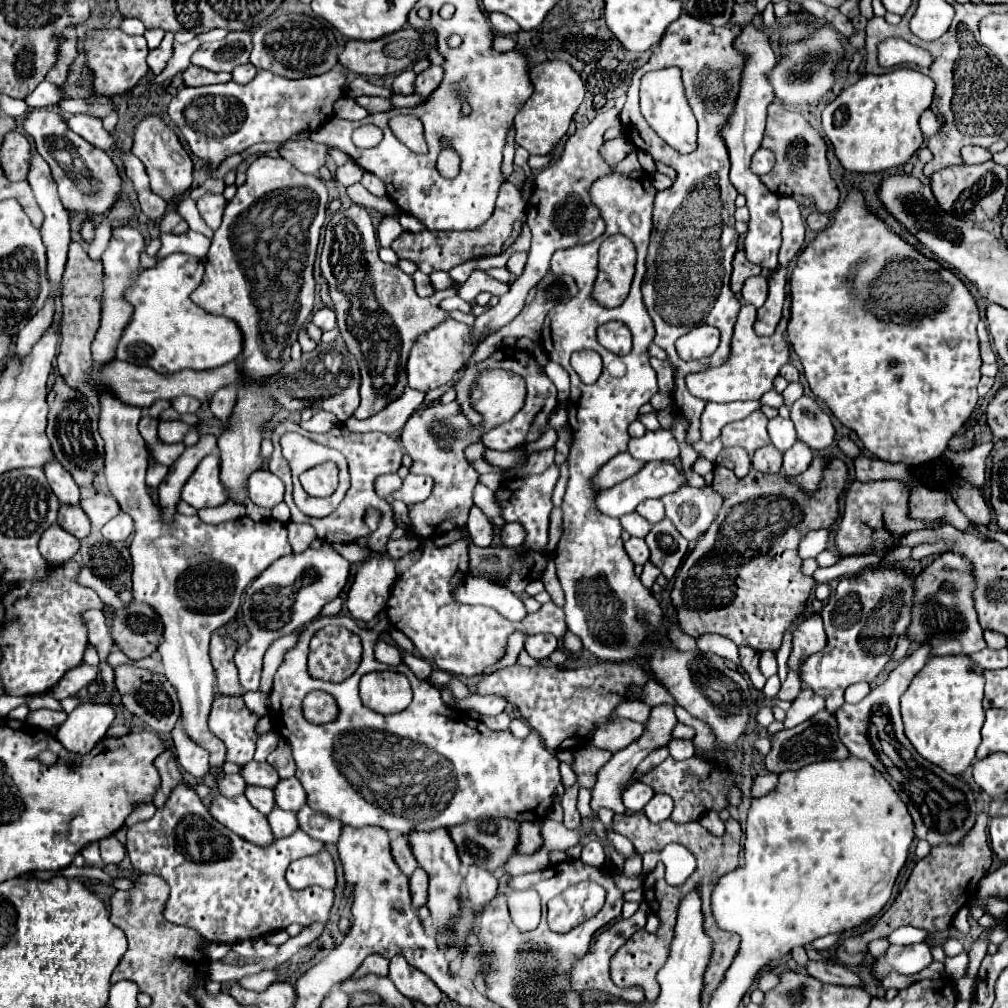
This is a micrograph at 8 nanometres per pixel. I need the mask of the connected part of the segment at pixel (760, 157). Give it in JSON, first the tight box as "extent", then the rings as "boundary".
{"extent":[750,149,774,175],"boundary":[[[758,149],[758,151],[754,153],[752,163],[750,163],[752,173],[756,173],[756,175],[766,175],[772,167],[774,167],[774,153],[770,153],[768,149]]]}

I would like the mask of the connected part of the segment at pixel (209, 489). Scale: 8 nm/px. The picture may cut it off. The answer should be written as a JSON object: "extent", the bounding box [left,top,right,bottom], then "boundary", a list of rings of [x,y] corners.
{"extent":[182,453,228,509],"boundary":[[[212,453],[196,467],[196,471],[182,487],[182,501],[192,505],[194,509],[202,509],[206,505],[218,507],[226,503],[228,497],[220,485],[218,471],[220,471],[220,461],[218,461],[218,455]]]}

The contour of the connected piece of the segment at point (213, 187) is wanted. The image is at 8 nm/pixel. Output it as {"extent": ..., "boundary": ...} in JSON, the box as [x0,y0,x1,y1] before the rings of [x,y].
{"extent":[190,179,224,201],"boundary":[[[208,179],[208,181],[204,181],[202,185],[198,185],[196,189],[190,189],[190,197],[194,199],[194,201],[198,201],[198,197],[202,197],[202,195],[206,195],[206,193],[222,193],[224,191],[224,183],[222,181],[212,181],[212,179]]]}

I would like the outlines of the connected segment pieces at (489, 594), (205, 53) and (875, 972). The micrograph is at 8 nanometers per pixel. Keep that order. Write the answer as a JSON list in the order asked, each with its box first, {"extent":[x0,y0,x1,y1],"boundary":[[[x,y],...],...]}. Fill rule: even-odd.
[{"extent":[452,575,526,621],"boundary":[[[468,575],[454,589],[452,597],[454,601],[460,601],[466,605],[490,605],[510,621],[520,621],[526,617],[526,609],[522,601],[512,591],[508,591],[506,587],[494,585],[492,581],[482,577]]]},{"extent":[190,31,252,73],"boundary":[[[232,31],[220,41],[204,43],[198,51],[190,57],[190,63],[214,73],[226,71],[232,73],[234,67],[248,63],[252,51],[250,33],[246,31]]]},{"extent":[870,943,932,983],"boundary":[[[914,943],[906,947],[890,945],[882,957],[872,959],[870,973],[876,979],[876,983],[882,983],[882,979],[888,977],[892,971],[902,975],[914,975],[922,971],[930,961],[932,953],[926,943]]]}]

